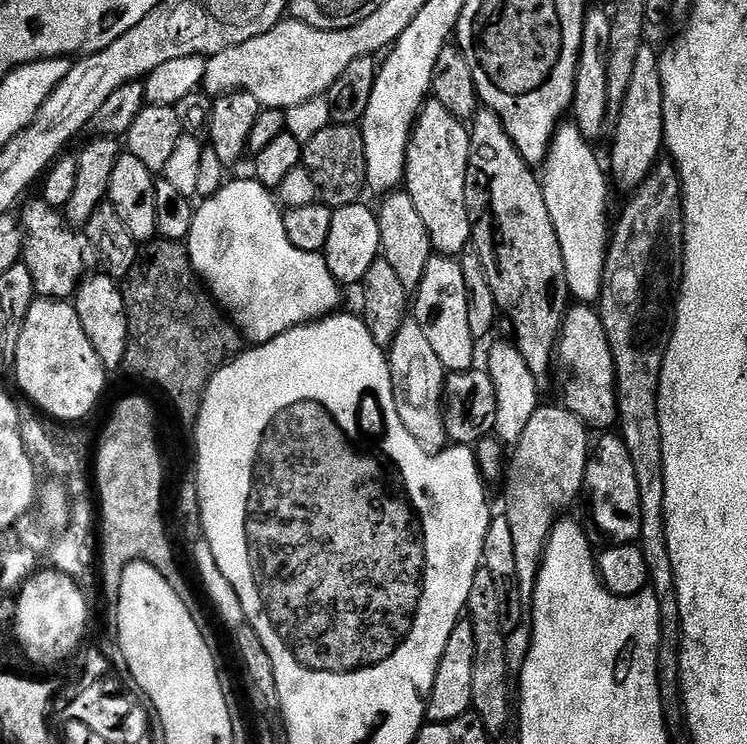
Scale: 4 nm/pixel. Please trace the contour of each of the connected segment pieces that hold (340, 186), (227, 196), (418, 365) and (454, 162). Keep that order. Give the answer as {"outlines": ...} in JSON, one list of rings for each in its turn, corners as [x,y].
{"outlines":[[[[329,124],[326,130],[314,134],[308,144],[303,145],[304,159],[302,167],[314,180],[319,199],[335,210],[355,204],[366,192],[366,150],[359,127],[350,124]]],[[[255,178],[229,179],[215,194],[199,201],[190,226],[188,257],[193,272],[224,315],[236,325],[241,337],[252,346],[265,344],[292,328],[333,315],[339,309],[336,307],[342,292],[341,284],[330,274],[321,253],[298,250],[298,246],[286,238],[284,212],[272,196],[275,195]]],[[[414,318],[405,319],[398,334],[394,334],[394,342],[386,350],[386,355],[392,375],[394,406],[398,410],[398,418],[402,418],[402,426],[414,434],[423,448],[439,452],[449,443],[442,407],[446,370],[442,362],[438,362],[438,354],[434,354],[420,323]]],[[[435,98],[420,107],[408,139],[408,164],[404,167],[406,191],[426,222],[433,253],[459,257],[472,244],[472,217],[468,206],[466,170],[470,158],[469,125],[457,119]]]]}

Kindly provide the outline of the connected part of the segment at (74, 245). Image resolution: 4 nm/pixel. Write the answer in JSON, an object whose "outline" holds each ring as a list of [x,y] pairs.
{"outline":[[[33,198],[22,208],[19,209],[19,227],[28,228],[28,233],[25,231],[22,236],[22,263],[26,270],[30,270],[30,279],[34,282],[37,297],[71,301],[81,280],[85,279],[89,271],[88,255],[94,252],[92,241],[83,231],[69,226],[63,215],[57,209],[51,208],[45,200]]]}

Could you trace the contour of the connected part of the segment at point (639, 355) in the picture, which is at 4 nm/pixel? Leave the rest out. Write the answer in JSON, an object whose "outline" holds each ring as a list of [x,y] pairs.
{"outline":[[[671,162],[657,163],[629,196],[632,197],[628,205],[621,210],[617,220],[615,217],[610,232],[598,311],[610,342],[610,354],[614,358],[618,434],[630,452],[630,462],[634,464],[634,475],[638,478],[642,512],[638,546],[642,550],[642,558],[646,558],[651,595],[658,598],[660,698],[664,701],[664,719],[669,725],[676,726],[682,720],[682,704],[678,699],[680,611],[664,521],[662,430],[658,418],[660,371],[672,334],[674,301],[684,266],[684,199],[680,193],[680,176],[676,172],[676,165]]]}

